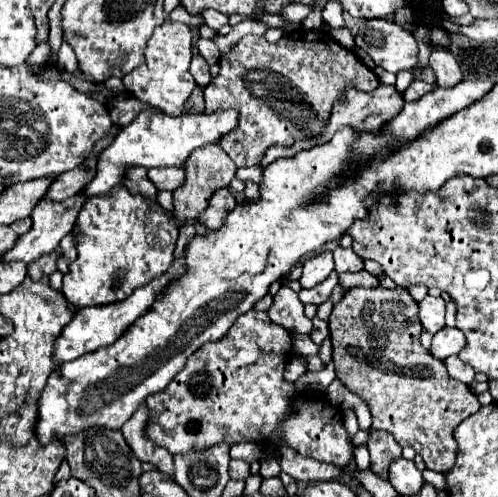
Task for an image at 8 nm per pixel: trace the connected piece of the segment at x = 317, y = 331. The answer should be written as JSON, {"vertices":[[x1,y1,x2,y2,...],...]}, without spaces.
{"vertices":[[316,315,312,318,312,321,313,330,310,337,315,344,321,346,323,340,329,335,328,321,321,320]]}

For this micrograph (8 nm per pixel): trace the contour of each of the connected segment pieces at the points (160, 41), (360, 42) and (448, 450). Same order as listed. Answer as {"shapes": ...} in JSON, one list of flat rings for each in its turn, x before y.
{"shapes":[[[164,21,164,25,158,27,150,37,144,49,144,57,144,63,124,77,128,79,128,83,134,77,136,99,160,109,166,115,182,115,184,105,192,95,192,89,196,87,196,81,192,81,192,75,188,71,192,59,192,29,184,23]],[[366,19,360,25,358,35,354,37,356,47,360,47,362,51,366,51,374,63,390,73,398,73,398,71,412,71,418,65,418,43,412,37,412,33,408,29,404,29,402,25,396,25,394,21,384,21,384,19]],[[352,287,344,293,342,301,334,305,330,315,330,339,332,339,332,361,336,367,338,381,360,395,372,413,372,427,384,429,396,437,402,447,412,447,426,463,426,469,448,473,456,461,454,429,472,413,480,409,476,395,468,385,452,379,446,373,446,365,434,359,418,341,422,325,418,321,418,303,402,287,390,291,384,287,360,289]]]}

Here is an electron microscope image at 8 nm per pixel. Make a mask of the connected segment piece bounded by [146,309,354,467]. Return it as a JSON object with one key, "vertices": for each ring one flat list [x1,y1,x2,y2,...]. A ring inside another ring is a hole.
{"vertices":[[248,311,240,315,226,337,204,343,198,351,188,357,186,367,172,379,172,383,162,391,148,397,150,423,146,427,146,435,156,443,166,447,172,455,188,453,188,449,204,451,210,445,226,441,228,445,256,441,268,449,274,449,270,439,282,435,286,445,298,451,302,457,312,457,322,463,332,463,336,467,346,467,354,455,354,447,348,441,348,433,342,425,342,411,332,407,324,397,306,399,294,391,294,383,284,381,284,367,288,363,286,347,292,347,290,333,272,323,268,313]]}

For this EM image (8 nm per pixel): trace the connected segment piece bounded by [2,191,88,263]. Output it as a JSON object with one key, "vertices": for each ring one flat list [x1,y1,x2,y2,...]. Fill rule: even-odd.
{"vertices":[[84,191,78,193,76,197,68,197,68,201,40,201,34,211,32,211,32,229,28,233,24,233,18,243,14,245,12,251,8,251,6,255,2,255,6,261,24,261,24,263,32,263,36,259,40,259,42,255,46,253,52,253,62,237,66,237,72,229,74,229,74,223,76,223,76,217,78,217,78,211,80,207,86,203,88,197,84,197]]}

